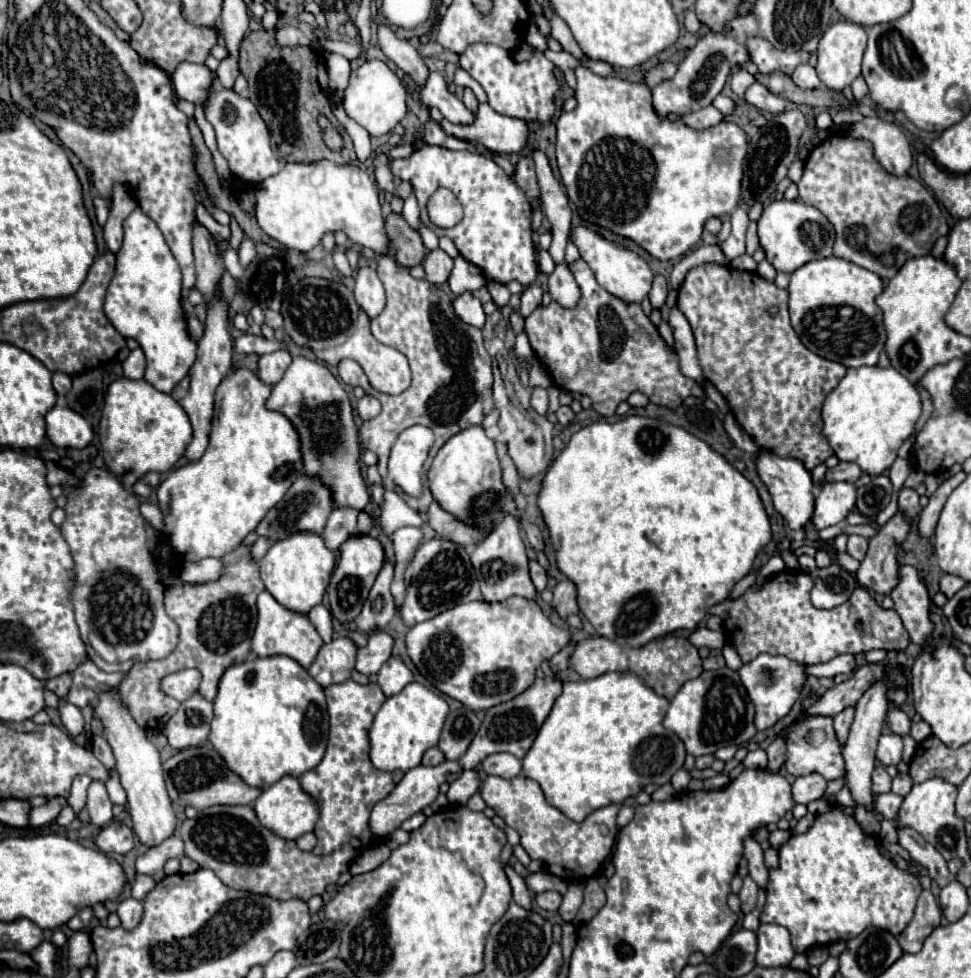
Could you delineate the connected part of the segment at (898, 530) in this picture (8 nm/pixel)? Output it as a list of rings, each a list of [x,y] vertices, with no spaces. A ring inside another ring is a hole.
[[[895,514],[873,538],[869,538],[869,550],[855,580],[861,588],[869,592],[889,594],[897,584],[897,544],[903,542],[909,532],[909,522],[903,514]]]

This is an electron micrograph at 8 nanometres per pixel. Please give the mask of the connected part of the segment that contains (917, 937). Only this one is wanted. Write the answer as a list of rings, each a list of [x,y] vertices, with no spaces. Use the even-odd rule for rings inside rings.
[[[923,890],[917,906],[915,906],[915,916],[907,924],[907,928],[899,934],[899,946],[907,954],[915,954],[921,950],[923,940],[941,924],[941,910],[937,906],[937,900],[929,890]]]

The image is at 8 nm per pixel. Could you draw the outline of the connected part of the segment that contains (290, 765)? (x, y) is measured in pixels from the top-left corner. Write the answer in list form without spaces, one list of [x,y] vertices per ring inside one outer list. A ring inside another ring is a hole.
[[[287,656],[253,658],[245,660],[239,666],[227,668],[219,682],[219,692],[213,704],[215,718],[211,722],[209,742],[225,760],[227,768],[251,788],[265,790],[283,776],[299,778],[305,772],[313,770],[325,754],[329,722],[323,688],[307,674],[305,668],[301,668],[295,660]]]

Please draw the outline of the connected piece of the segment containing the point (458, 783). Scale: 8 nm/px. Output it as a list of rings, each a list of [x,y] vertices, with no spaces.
[[[463,770],[463,774],[451,782],[447,798],[453,806],[465,806],[467,800],[479,790],[479,776],[475,770]]]

